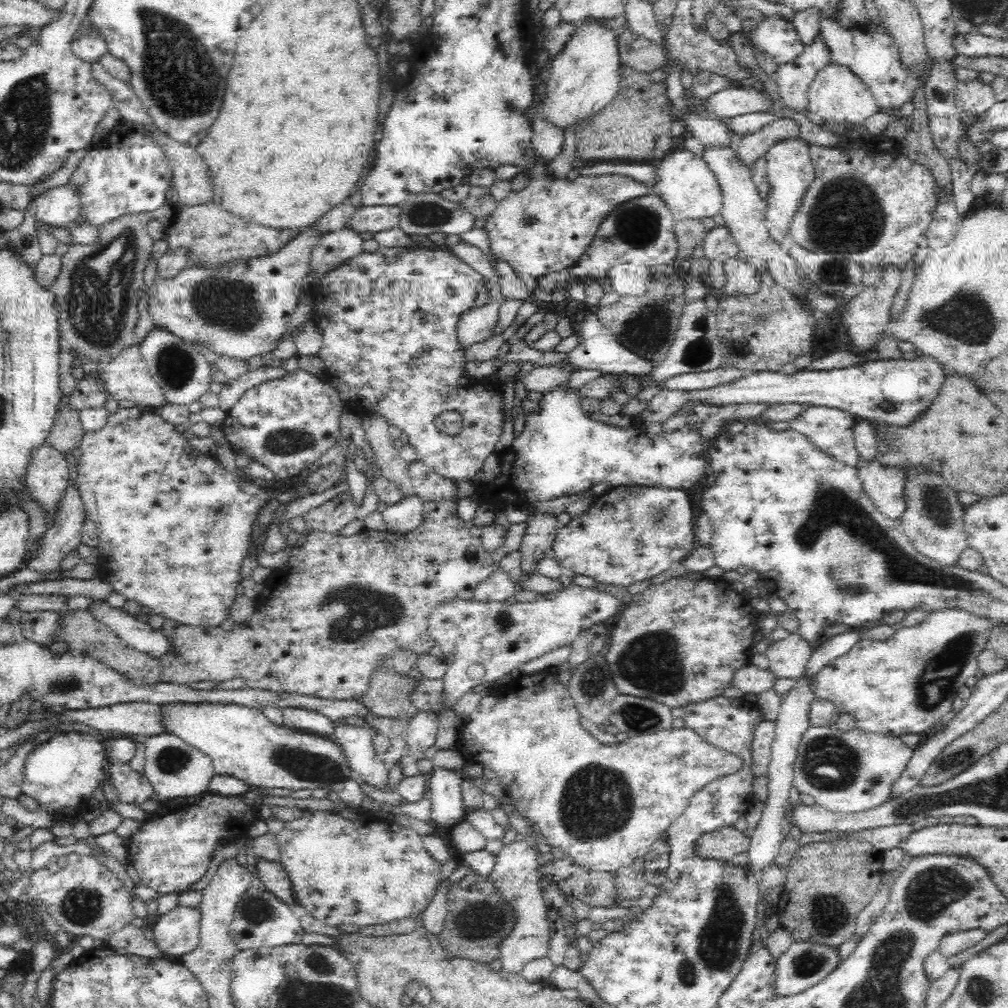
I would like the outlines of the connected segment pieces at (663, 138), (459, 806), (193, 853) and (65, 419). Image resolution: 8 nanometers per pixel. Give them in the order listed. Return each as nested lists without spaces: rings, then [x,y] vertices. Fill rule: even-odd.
[[[620,65],[619,93],[597,115],[584,120],[575,129],[575,156],[588,162],[606,162],[606,160],[624,160],[630,162],[640,156],[640,160],[660,160],[662,156],[672,152],[671,114],[672,107],[667,99],[666,83],[652,82],[648,73],[640,72],[626,65]],[[658,104],[664,104],[666,110],[658,110]]]
[[[437,767],[428,773],[427,782],[432,803],[431,823],[452,827],[463,821],[466,807],[460,792],[461,772]]]
[[[204,792],[166,800],[130,837],[128,864],[139,872],[142,885],[162,895],[184,890],[206,874],[216,844],[242,842],[247,838],[248,827],[256,820],[257,808],[245,804],[240,796]]]
[[[68,397],[62,399],[59,406],[54,426],[46,437],[45,444],[54,447],[62,457],[72,454],[73,450],[79,448],[83,431],[80,424],[79,412],[68,407]]]

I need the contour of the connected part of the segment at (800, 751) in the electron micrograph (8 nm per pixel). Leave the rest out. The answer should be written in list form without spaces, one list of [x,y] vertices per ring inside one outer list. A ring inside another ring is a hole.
[[[808,726],[798,744],[793,785],[808,794],[816,805],[836,813],[865,812],[888,800],[890,788],[904,772],[913,750],[899,737],[866,732],[861,728],[840,730],[837,726]]]

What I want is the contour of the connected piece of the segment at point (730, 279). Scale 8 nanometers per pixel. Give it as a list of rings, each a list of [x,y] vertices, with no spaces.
[[[739,255],[724,262],[727,277],[723,288],[725,296],[740,296],[740,294],[748,296],[758,292],[758,288],[760,288],[760,280],[763,274],[759,274],[755,268],[746,262],[741,262],[740,257]]]

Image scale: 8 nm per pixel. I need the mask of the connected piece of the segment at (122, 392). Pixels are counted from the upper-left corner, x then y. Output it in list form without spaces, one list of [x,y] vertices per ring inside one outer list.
[[[138,344],[123,348],[118,356],[102,366],[102,379],[108,396],[116,401],[131,400],[141,408],[164,405],[160,387],[147,371]]]

